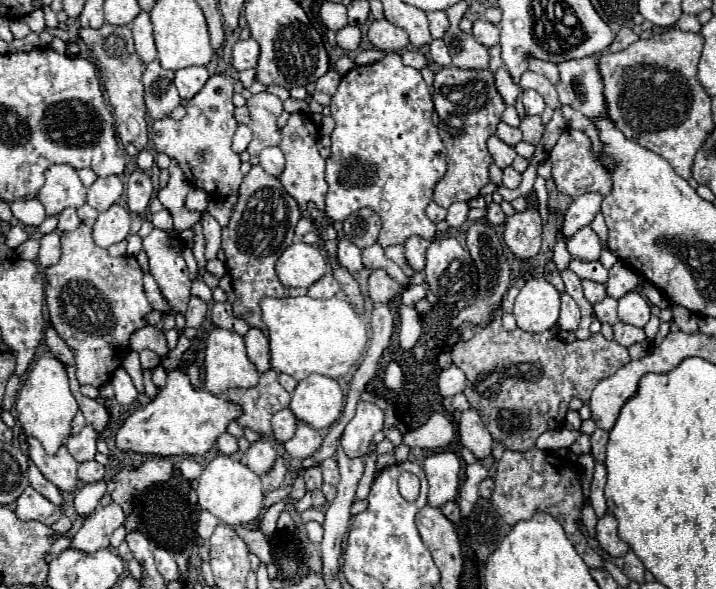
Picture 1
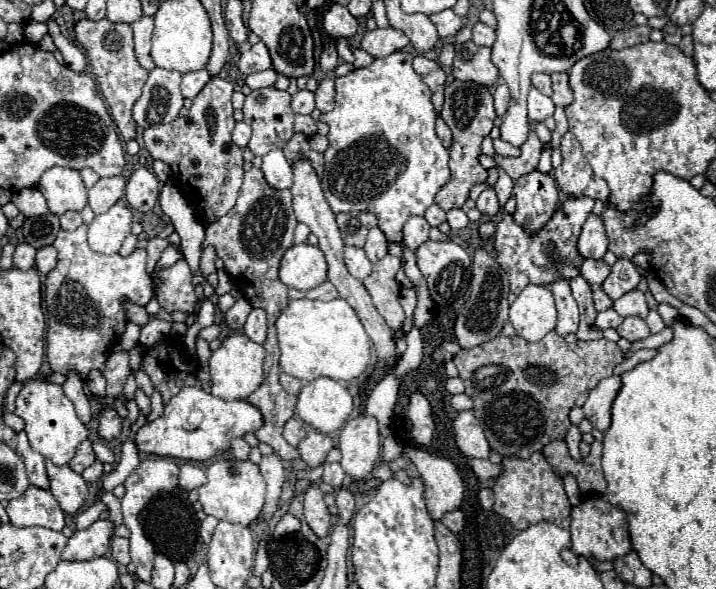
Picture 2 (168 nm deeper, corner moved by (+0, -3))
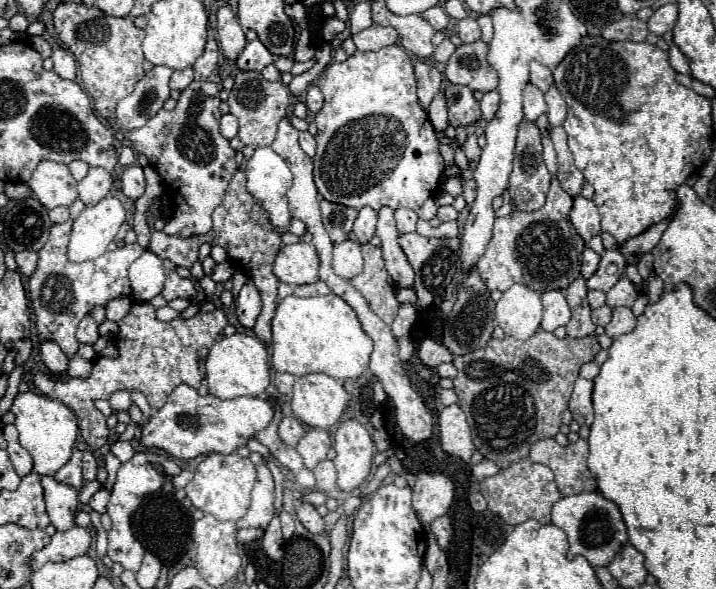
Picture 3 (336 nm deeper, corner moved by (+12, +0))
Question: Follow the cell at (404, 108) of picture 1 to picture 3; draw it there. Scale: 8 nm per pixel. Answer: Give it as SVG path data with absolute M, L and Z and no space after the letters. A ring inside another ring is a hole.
M392 44L386 46L378 52L360 52L356 50L346 62L330 62L328 68L322 72L322 76L318 78L318 88L324 94L324 108L316 114L316 126L318 126L318 134L316 134L316 156L314 156L314 182L316 188L320 192L322 198L336 202L336 204L344 204L344 206L352 206L352 208L364 208L370 206L374 210L380 210L382 206L390 206L390 208L410 208L410 210L418 210L426 198L430 198L432 194L436 194L438 190L438 178L444 170L444 160L438 152L438 138L436 138L436 130L432 128L426 110L418 104L416 98L416 76L414 76L414 62L412 58L406 54L404 48Z

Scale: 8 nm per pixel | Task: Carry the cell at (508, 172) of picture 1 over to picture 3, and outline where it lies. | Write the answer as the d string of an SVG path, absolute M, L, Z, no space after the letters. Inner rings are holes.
M470 134L468 138L466 138L466 142L462 144L462 150L464 150L464 154L466 154L466 158L468 160L478 160L480 158L480 148L478 148L478 144L476 144L476 134Z

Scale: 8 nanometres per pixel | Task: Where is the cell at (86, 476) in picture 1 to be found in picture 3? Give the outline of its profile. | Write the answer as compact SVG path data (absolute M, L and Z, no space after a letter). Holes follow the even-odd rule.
M88 450L82 456L82 472L84 472L84 478L86 480L94 480L96 478L96 472L98 472L98 462L96 462L94 454L88 452Z

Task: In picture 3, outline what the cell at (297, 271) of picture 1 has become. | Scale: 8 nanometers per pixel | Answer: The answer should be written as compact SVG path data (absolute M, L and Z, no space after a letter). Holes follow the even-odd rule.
M312 242L282 246L274 260L274 274L286 284L312 284L318 280L318 254Z

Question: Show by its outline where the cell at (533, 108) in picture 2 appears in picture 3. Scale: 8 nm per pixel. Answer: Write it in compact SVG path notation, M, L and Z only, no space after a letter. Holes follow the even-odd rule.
M528 84L524 88L524 118L526 120L536 120L540 114L546 114L548 106L544 102L544 94L540 92L540 88L536 88L534 84Z

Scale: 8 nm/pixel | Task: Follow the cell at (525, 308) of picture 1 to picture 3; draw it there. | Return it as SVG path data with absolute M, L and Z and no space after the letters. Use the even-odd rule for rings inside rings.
M514 284L496 302L494 310L498 326L518 340L528 340L542 322L540 294L528 286Z

